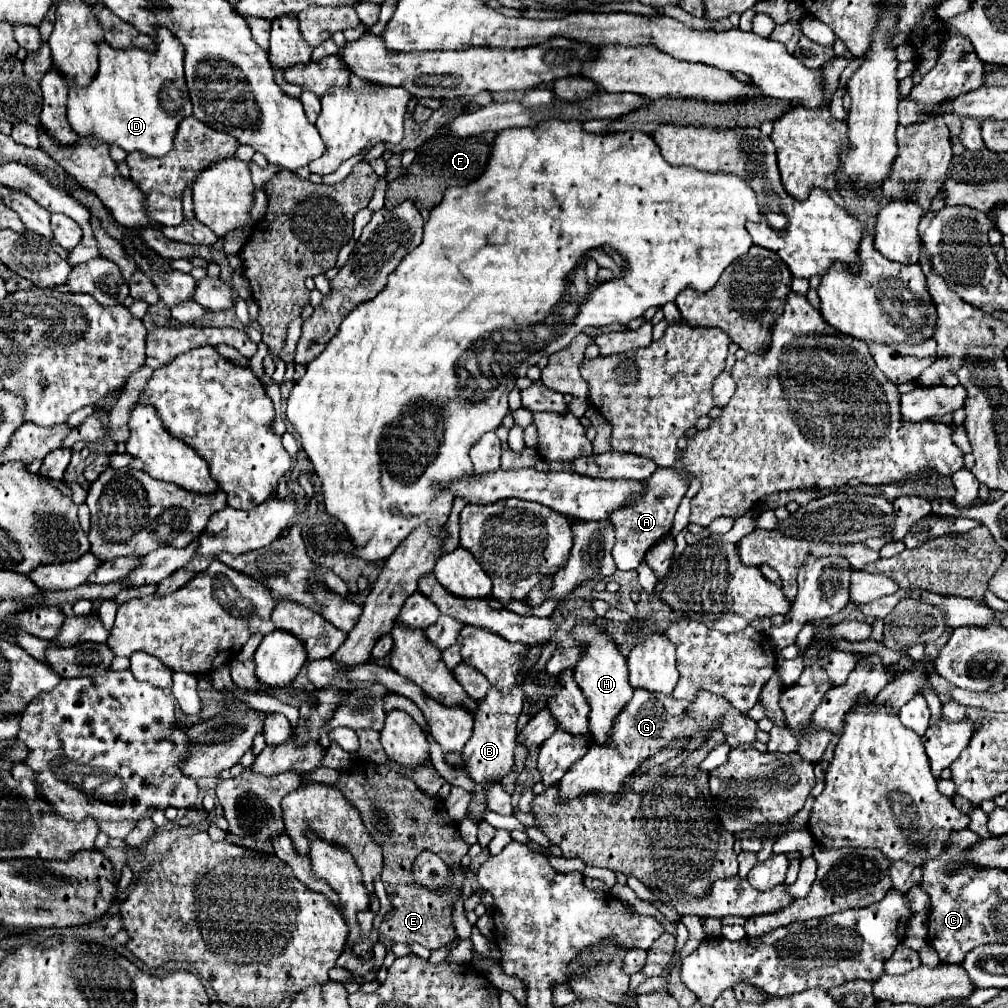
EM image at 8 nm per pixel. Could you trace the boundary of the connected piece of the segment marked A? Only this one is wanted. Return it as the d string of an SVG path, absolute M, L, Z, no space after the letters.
M657 468L655 474L647 480L647 492L635 500L633 506L625 506L611 514L609 520L615 528L615 546L612 549L613 560L619 570L635 570L651 544L657 544L673 528L673 516L687 492L687 478L683 472L673 468Z

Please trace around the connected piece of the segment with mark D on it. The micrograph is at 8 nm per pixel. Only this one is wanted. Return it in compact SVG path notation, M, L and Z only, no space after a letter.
M157 30L157 52L147 50L115 50L99 44L99 72L87 88L69 88L67 120L77 136L99 144L119 146L127 154L141 152L151 158L165 156L175 140L179 124L193 116L191 98L187 96L183 74L183 48L167 30Z

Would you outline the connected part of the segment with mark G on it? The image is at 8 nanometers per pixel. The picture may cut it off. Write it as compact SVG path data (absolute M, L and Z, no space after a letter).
M635 690L633 700L625 706L625 710L617 716L609 742L605 746L599 744L591 744L589 752L575 762L573 770L569 770L563 780L559 782L559 800L561 802L569 802L573 798L579 796L587 796L587 794L617 794L621 790L621 786L625 784L625 780L639 768L641 762L645 762L647 758L655 756L657 752L661 752L663 748L681 748L681 752L689 750L695 736L701 734L703 742L701 746L709 740L711 730L719 730L725 734L725 744L729 746L739 746L739 744L747 744L751 746L755 740L755 732L757 732L757 722L751 720L749 716L743 716L743 712L739 712L737 708L733 708L723 696L711 694L711 692L699 692L695 702L687 702L687 700L675 700L673 696L665 696L665 694L657 694L657 692L647 692L647 690Z

